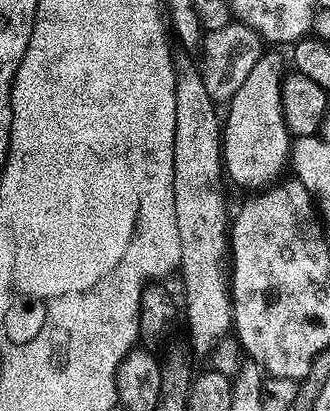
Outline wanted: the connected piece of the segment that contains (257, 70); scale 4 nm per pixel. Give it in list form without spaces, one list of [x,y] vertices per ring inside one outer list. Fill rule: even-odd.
[[[267,49],[264,50],[263,55],[257,61],[257,65],[253,65],[253,69],[249,72],[249,77],[245,77],[244,83],[241,85],[241,89],[237,89],[237,93],[233,93],[233,97],[231,98],[229,106],[225,111],[225,122],[222,124],[221,130],[223,133],[223,166],[225,168],[225,175],[228,180],[231,179],[235,183],[263,183],[259,185],[268,184],[271,180],[274,180],[279,174],[283,167],[284,169],[288,166],[289,156],[291,153],[291,141],[292,135],[287,131],[287,126],[285,125],[285,117],[281,113],[281,85],[283,84],[283,77],[285,74],[285,68],[283,68],[283,63],[285,67],[285,59],[278,55],[278,50],[275,49]]]

